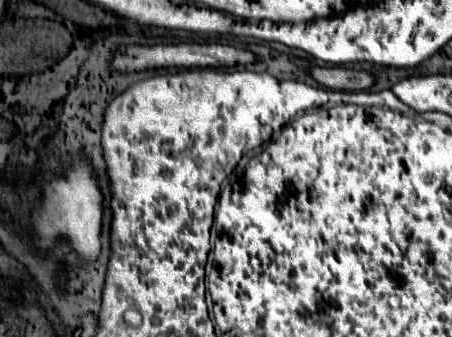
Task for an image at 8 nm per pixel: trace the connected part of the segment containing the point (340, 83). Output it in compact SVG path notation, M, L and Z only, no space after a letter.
M311 68L309 76L325 88L331 90L367 90L373 84L373 76L363 70L347 70L347 68Z

